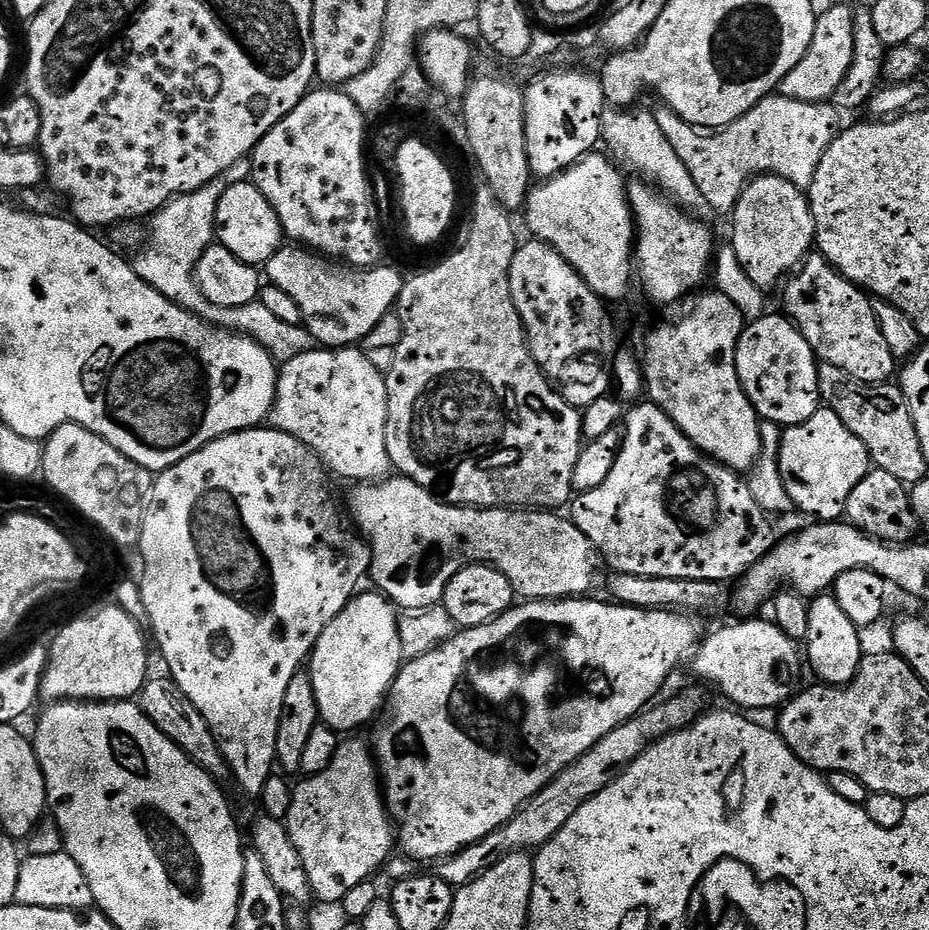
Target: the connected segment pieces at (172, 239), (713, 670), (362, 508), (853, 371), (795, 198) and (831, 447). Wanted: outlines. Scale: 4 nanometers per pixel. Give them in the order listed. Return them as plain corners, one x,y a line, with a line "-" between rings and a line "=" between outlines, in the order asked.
251,159
239,160
234,162
234,166
230,166
226,179
210,182
190,194
176,196
169,204
159,208
150,218
149,224
152,225
149,226
148,232
146,228
146,243
135,253
137,256
136,260
134,259
134,267
136,276
145,280
154,290
158,290
158,294
165,296
171,304
186,309
192,315
199,316
218,328
249,336
271,354
277,365
282,365
290,362
290,358
298,358
298,354
306,354
317,347
316,339
308,333
307,328
282,322
259,302
241,308
214,306
205,296
200,295
200,287
196,281
196,263
200,261
201,254
211,248
216,240
216,211
222,194
229,184
245,183
251,175
=
744,618
739,621
741,624
732,624
717,632
709,631
701,639
690,665
698,679
716,684
717,690
730,703
737,704
732,705
737,709
776,710
787,704
794,695
800,664
802,668
802,652
796,649
799,648
797,641
790,639
771,619
756,619
760,618
=
399,474
379,482
360,482
353,488
356,489
348,496
348,508
352,511
353,518
356,519
357,525
355,524
355,527
358,529
359,535
366,541
368,550
372,554
370,580
377,584
373,585
383,595
387,596
397,609
432,610
435,604
437,607
444,599
444,591
450,582
450,578
454,578
454,574
458,574
458,570
462,570
468,564
491,564
493,568
497,568
502,574
506,574
506,578
512,584
513,593
525,601
584,598
591,593
588,591
591,590
592,579
596,576
596,564
592,561
592,556
594,557
592,543
586,538
586,534
582,534
582,530
576,528
571,519
564,517
563,520
560,514
557,514
555,511
513,510
510,508
462,508
458,504
445,504
443,500
439,500
438,497
433,496
432,493
426,491
422,486
418,486
412,480
408,480
405,476
=
819,254
809,255
783,288
783,315
795,324
806,342
810,342
817,361
838,366
845,377
861,384
887,384
893,379
898,362
886,347
882,330
878,330
878,318
872,309
873,301
841,276
827,258
=
763,175
749,180
738,198
736,209
730,214
730,220
732,220
730,243
734,254
738,256
738,262
742,264
746,278
763,290
770,290
776,283
779,285
813,251
816,227
808,205
808,197
805,189
786,182
786,178
=
821,407
806,422
783,429
780,437
780,473
782,486
797,509
820,522
836,522
845,515
850,490
862,482
870,470
866,446
846,430
840,418

